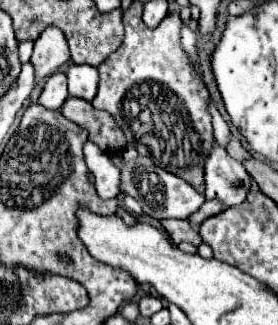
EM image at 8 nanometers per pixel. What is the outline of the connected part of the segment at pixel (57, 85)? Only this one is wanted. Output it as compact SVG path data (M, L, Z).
M54 73L48 77L44 91L38 99L40 105L46 109L60 109L64 101L68 99L68 87L66 87L66 75L64 73Z

